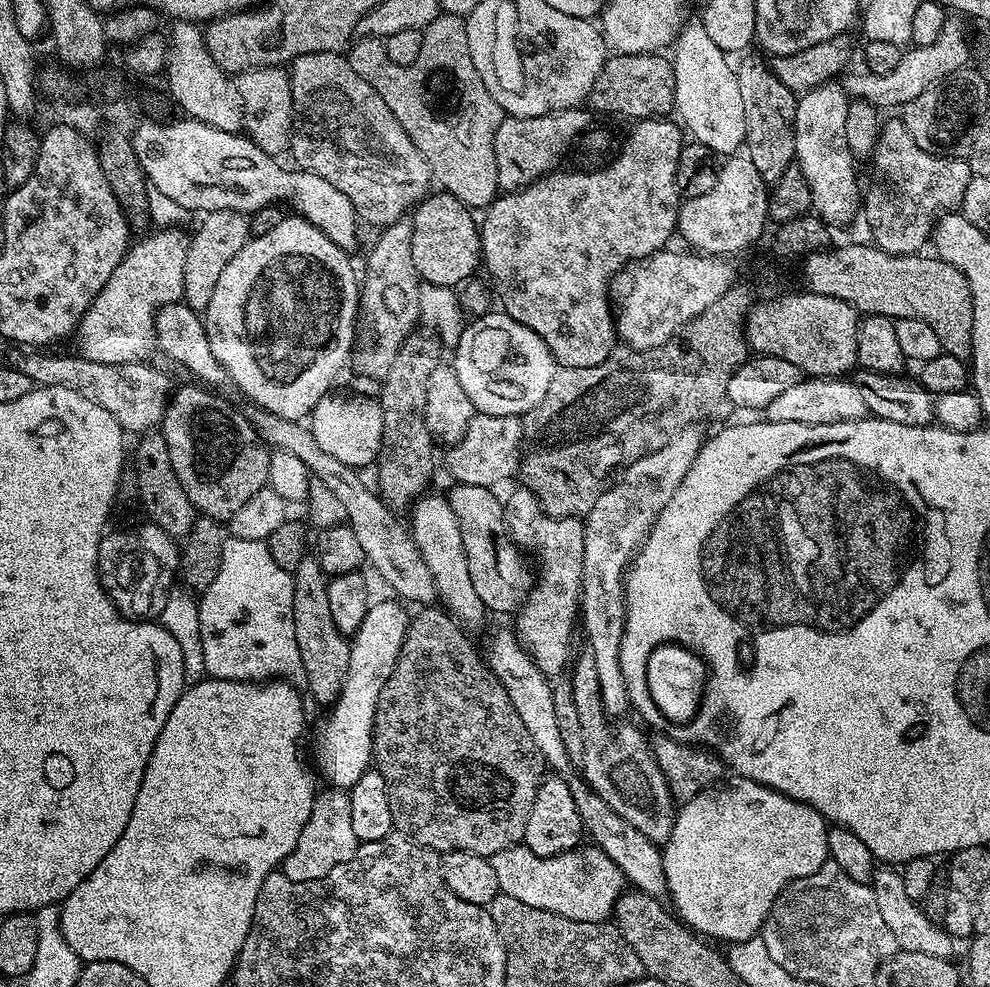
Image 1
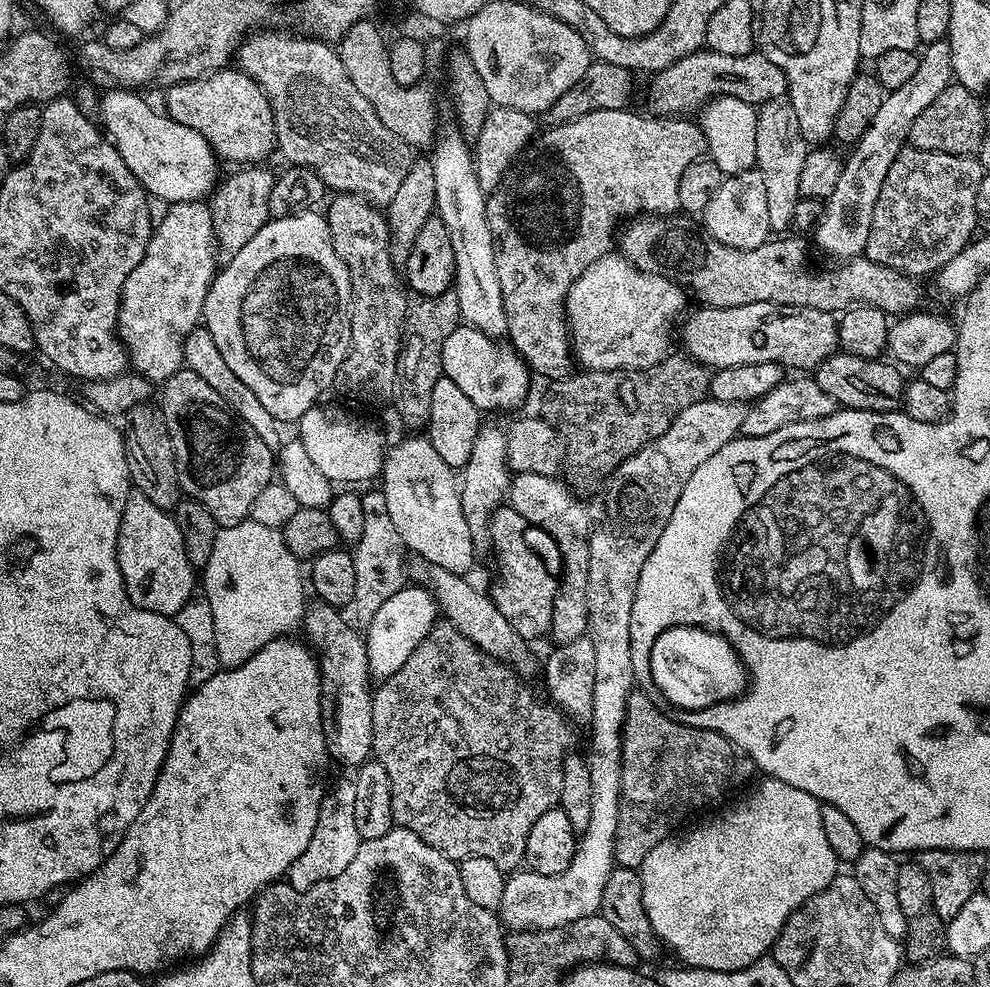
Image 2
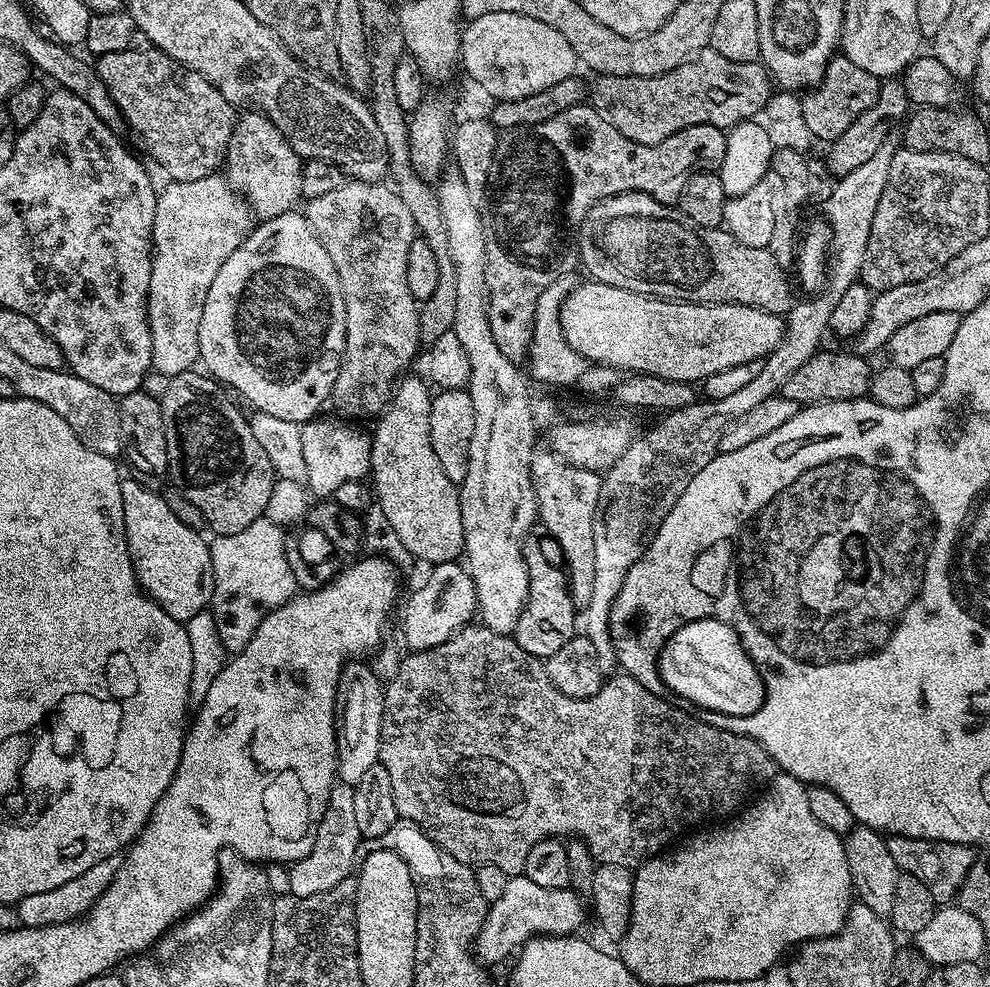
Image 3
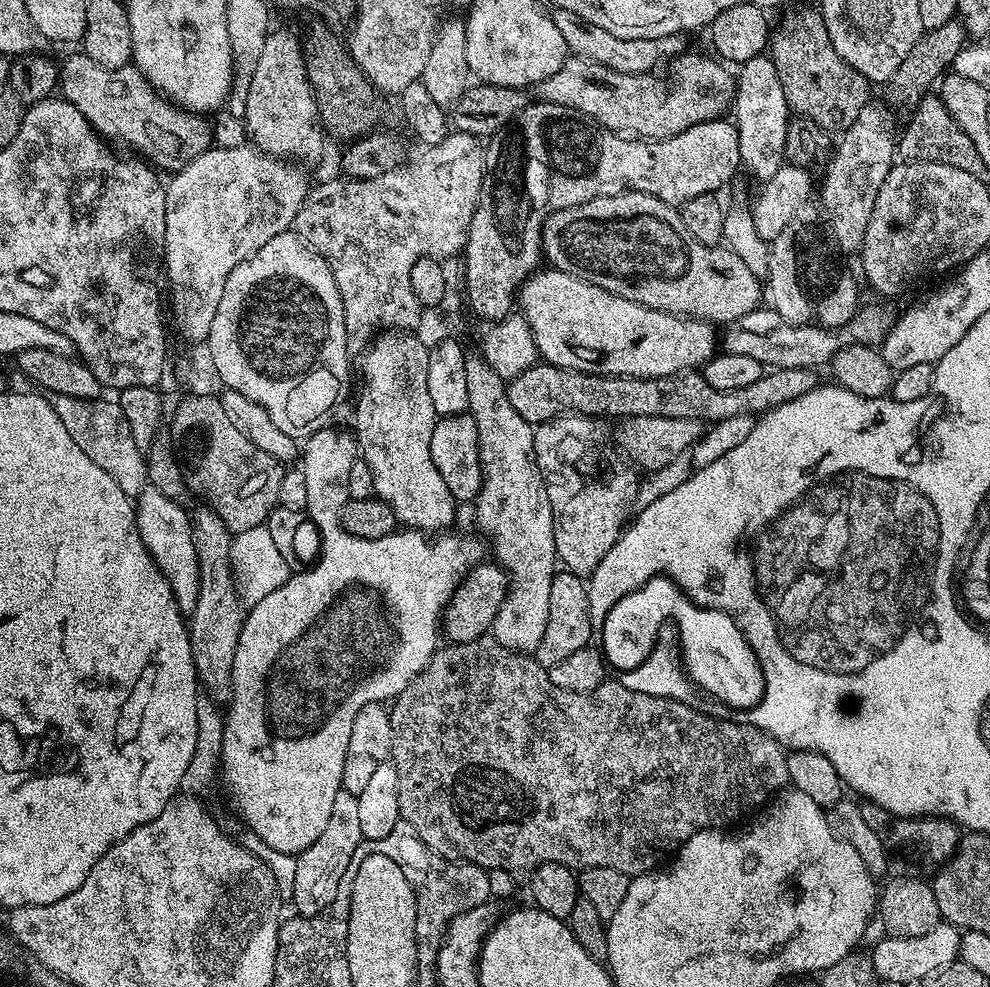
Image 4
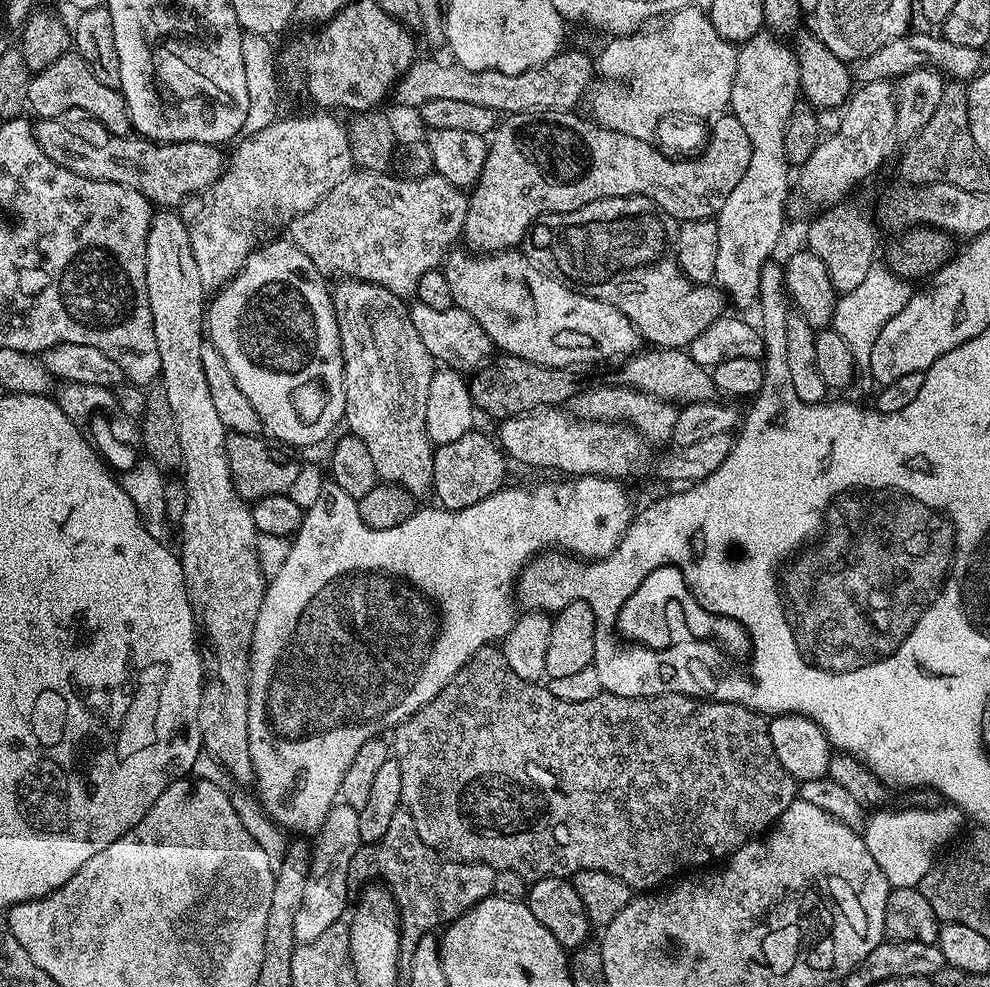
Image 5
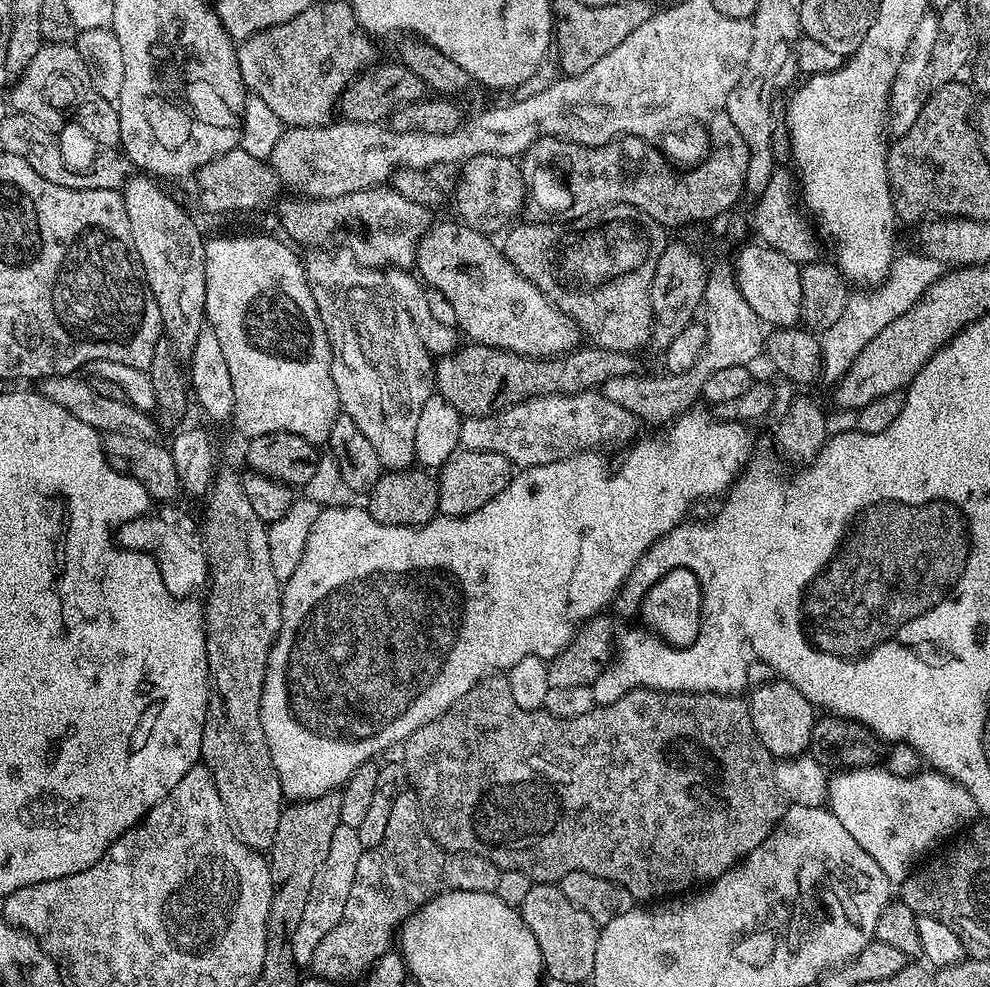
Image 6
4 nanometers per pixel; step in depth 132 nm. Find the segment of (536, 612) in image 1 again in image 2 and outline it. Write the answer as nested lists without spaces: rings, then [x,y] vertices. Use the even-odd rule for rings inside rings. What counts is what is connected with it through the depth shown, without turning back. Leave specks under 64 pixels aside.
[[[518,472],[511,477],[507,503],[518,514],[522,514],[525,525],[541,528],[548,532],[550,539],[560,551],[560,560],[564,563],[564,577],[558,580],[554,598],[554,614],[550,636],[553,641],[565,644],[574,638],[585,635],[588,630],[588,607],[586,606],[586,582],[590,579],[590,538],[592,518],[589,505],[583,504],[581,497],[573,492],[563,479],[556,476],[543,476]]]

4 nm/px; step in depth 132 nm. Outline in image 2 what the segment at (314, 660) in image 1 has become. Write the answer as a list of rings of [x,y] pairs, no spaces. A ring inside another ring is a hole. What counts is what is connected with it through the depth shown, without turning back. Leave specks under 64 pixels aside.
[[[323,602],[309,603],[304,610],[302,632],[305,632],[317,662],[320,663],[320,705],[322,706],[322,726],[324,741],[328,747],[329,757],[340,764],[359,766],[372,756],[372,694],[368,688],[370,673],[364,637],[359,631],[346,626],[339,617],[340,609]]]

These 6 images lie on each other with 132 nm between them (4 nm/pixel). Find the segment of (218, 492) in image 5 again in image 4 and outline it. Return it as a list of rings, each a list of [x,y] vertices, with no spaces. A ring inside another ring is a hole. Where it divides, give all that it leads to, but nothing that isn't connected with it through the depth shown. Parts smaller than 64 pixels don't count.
[[[207,506],[190,516],[192,522],[192,541],[198,554],[198,570],[200,585],[198,586],[198,602],[190,614],[186,627],[192,657],[196,663],[196,679],[199,687],[204,688],[209,697],[217,705],[227,705],[232,699],[232,667],[234,666],[234,650],[238,650],[238,634],[244,625],[246,615],[242,607],[240,593],[236,590],[236,579],[232,577],[230,550],[233,533]]]

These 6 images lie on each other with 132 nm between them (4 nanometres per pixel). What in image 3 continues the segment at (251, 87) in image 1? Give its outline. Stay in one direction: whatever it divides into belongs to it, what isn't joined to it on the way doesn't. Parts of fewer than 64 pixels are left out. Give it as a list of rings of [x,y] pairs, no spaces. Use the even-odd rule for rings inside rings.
[[[133,46],[99,57],[94,64],[96,73],[112,93],[117,105],[127,115],[128,112],[132,115],[137,130],[144,132],[148,128],[148,152],[169,172],[172,180],[206,178],[219,169],[216,168],[219,164],[221,167],[225,163],[228,144],[232,141],[232,132],[236,128],[237,109],[205,76],[198,74],[193,68],[185,68],[158,48],[143,47]]]

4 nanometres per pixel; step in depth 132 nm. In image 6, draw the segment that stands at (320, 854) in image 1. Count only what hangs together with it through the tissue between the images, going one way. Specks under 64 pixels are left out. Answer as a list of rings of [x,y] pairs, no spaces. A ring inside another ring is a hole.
[[[340,823],[338,830],[334,830],[334,838],[330,838],[330,851],[326,854],[326,862],[322,862],[322,870],[318,870],[314,878],[314,886],[310,886],[310,899],[306,902],[306,914],[302,914],[302,922],[298,922],[298,930],[294,930],[292,945],[297,965],[311,965],[314,950],[318,950],[318,942],[322,942],[322,938],[326,938],[326,934],[330,934],[330,930],[334,930],[334,926],[338,926],[338,922],[344,919],[346,902],[350,898],[350,886],[354,886],[354,870],[358,870],[358,858],[362,858],[365,850],[362,846],[362,838],[358,838],[354,828]]]

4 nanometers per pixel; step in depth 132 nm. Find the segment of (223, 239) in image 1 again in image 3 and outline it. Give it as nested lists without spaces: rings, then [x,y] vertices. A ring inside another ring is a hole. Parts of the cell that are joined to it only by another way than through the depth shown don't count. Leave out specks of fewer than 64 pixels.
[[[248,110],[237,119],[228,144],[226,179],[233,192],[246,201],[257,221],[278,218],[297,207],[296,200],[301,199],[301,167],[302,158],[296,153],[293,141],[287,140],[263,112]]]

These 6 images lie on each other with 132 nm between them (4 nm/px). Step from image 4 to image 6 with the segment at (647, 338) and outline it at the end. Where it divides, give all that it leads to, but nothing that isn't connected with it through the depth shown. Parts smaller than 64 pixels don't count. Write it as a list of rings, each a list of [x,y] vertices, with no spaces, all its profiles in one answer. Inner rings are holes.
[[[433,223],[416,245],[415,271],[420,271],[419,279],[428,288],[446,294],[446,302],[454,306],[456,315],[455,327],[468,335],[467,339],[474,344],[501,348],[523,356],[563,356],[573,351],[581,343],[582,333],[578,325],[562,310],[558,310],[548,301],[546,294],[534,286],[510,263],[499,247],[491,244],[483,232],[474,230],[469,224]]]

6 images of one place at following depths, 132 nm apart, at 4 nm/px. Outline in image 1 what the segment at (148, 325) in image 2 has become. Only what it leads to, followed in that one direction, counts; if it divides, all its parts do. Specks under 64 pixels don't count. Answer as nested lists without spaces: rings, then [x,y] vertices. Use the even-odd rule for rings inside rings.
[[[179,227],[153,231],[153,236],[140,240],[129,247],[128,253],[118,262],[114,274],[102,286],[94,302],[74,329],[79,355],[103,364],[138,364],[149,359],[156,347],[156,311],[163,304],[175,304],[184,294],[184,267],[189,237],[180,233]]]

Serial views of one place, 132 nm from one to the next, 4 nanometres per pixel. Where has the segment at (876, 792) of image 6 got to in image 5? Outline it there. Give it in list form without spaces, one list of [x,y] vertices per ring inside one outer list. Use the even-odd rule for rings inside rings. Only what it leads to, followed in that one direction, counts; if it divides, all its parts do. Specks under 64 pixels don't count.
[[[950,803],[934,808],[901,806],[897,812],[880,811],[884,810],[873,811],[865,819],[862,835],[870,855],[874,862],[878,862],[882,874],[886,874],[892,888],[915,888],[920,885],[938,859],[936,851],[949,839],[948,844],[961,831],[959,828],[966,824],[962,809]]]

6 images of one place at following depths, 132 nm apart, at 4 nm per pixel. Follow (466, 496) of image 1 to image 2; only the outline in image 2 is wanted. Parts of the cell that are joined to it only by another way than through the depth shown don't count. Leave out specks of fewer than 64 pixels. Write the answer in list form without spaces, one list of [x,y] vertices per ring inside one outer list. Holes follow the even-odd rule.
[[[510,506],[497,508],[492,519],[488,521],[490,549],[492,548],[493,554],[496,555],[496,564],[500,567],[500,577],[490,589],[490,595],[503,617],[510,622],[510,626],[524,641],[533,642],[539,636],[549,635],[558,580],[555,575],[552,577],[552,572],[544,565],[543,558],[532,553],[524,531],[526,525],[522,514],[518,514],[518,510]]]

